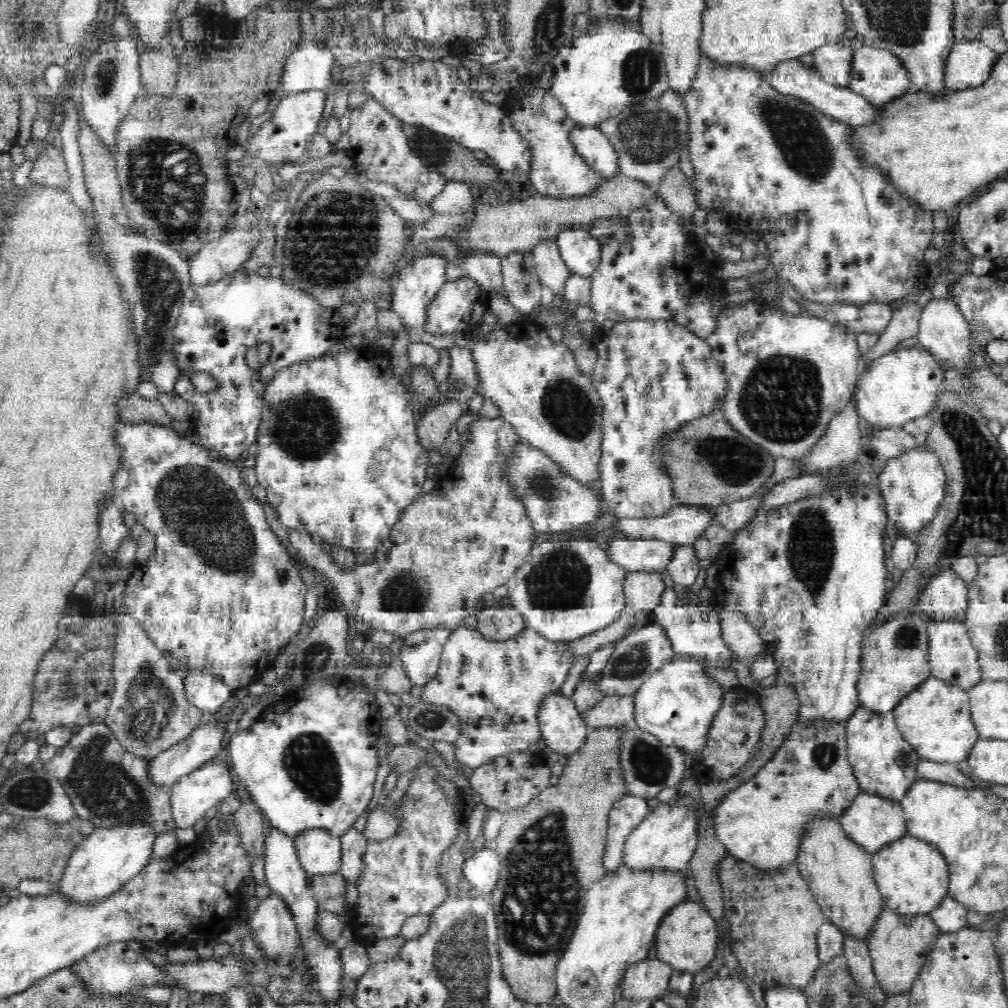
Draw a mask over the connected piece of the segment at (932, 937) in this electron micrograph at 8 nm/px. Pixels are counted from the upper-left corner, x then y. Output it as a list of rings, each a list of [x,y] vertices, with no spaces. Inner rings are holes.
[[[884,907],[879,918],[878,929],[871,938],[869,953],[873,958],[876,976],[884,987],[888,997],[906,995],[919,977],[924,963],[935,949],[936,941],[942,934],[934,921],[928,916],[898,917]]]

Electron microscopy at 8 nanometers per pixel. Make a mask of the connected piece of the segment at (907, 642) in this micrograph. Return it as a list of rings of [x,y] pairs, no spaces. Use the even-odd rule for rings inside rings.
[[[921,609],[896,610],[882,623],[876,624],[865,638],[863,668],[857,684],[859,708],[882,717],[892,714],[902,698],[919,688],[932,676],[929,664],[928,620]]]

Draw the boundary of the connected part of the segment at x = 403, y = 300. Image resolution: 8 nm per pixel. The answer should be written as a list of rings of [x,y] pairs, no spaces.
[[[419,257],[412,261],[408,267],[399,272],[399,276],[390,285],[392,287],[391,309],[401,321],[402,329],[415,330],[421,333],[428,326],[430,306],[442,284],[446,282],[444,261],[438,257]]]

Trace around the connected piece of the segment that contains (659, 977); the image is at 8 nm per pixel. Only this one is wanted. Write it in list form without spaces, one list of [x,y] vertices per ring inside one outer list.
[[[644,958],[631,964],[622,979],[623,999],[659,999],[666,990],[675,968],[663,959]]]

